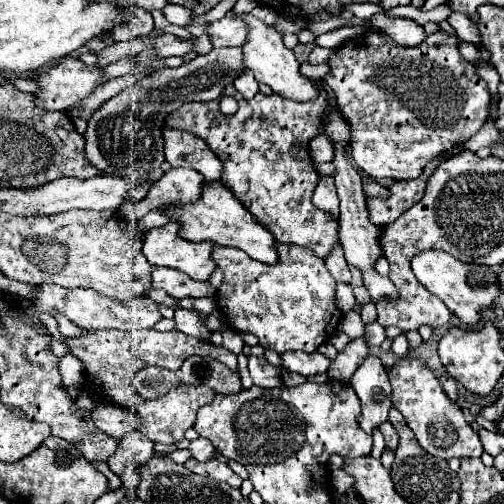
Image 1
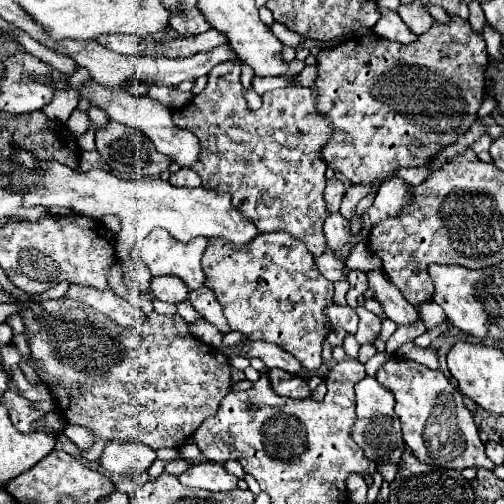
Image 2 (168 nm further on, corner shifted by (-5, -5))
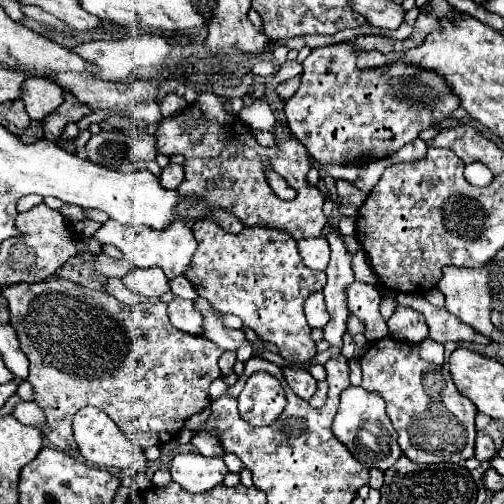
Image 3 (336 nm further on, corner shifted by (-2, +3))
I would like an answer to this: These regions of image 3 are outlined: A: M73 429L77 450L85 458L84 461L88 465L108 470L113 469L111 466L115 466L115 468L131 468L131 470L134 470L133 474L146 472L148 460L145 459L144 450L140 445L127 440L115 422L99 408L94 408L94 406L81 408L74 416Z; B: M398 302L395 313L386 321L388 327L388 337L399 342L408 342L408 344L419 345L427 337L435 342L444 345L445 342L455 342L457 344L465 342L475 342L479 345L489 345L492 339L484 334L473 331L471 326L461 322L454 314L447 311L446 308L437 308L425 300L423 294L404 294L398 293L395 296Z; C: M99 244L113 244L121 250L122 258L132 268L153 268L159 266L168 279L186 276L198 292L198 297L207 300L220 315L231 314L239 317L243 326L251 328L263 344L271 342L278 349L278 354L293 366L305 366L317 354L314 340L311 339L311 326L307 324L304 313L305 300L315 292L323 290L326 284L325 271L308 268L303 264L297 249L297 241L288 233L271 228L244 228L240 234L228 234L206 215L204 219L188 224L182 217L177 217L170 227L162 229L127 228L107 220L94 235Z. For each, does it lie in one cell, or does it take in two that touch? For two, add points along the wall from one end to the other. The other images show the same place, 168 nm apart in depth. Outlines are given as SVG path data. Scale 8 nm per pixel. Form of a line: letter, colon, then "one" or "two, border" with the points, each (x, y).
A: one
B: two, border (398, 305), (410, 306), (418, 311), (424, 319), (429, 336)
C: two, border (190, 224), (189, 227), (196, 242), (196, 247), (190, 261), (186, 265), (184, 274)

